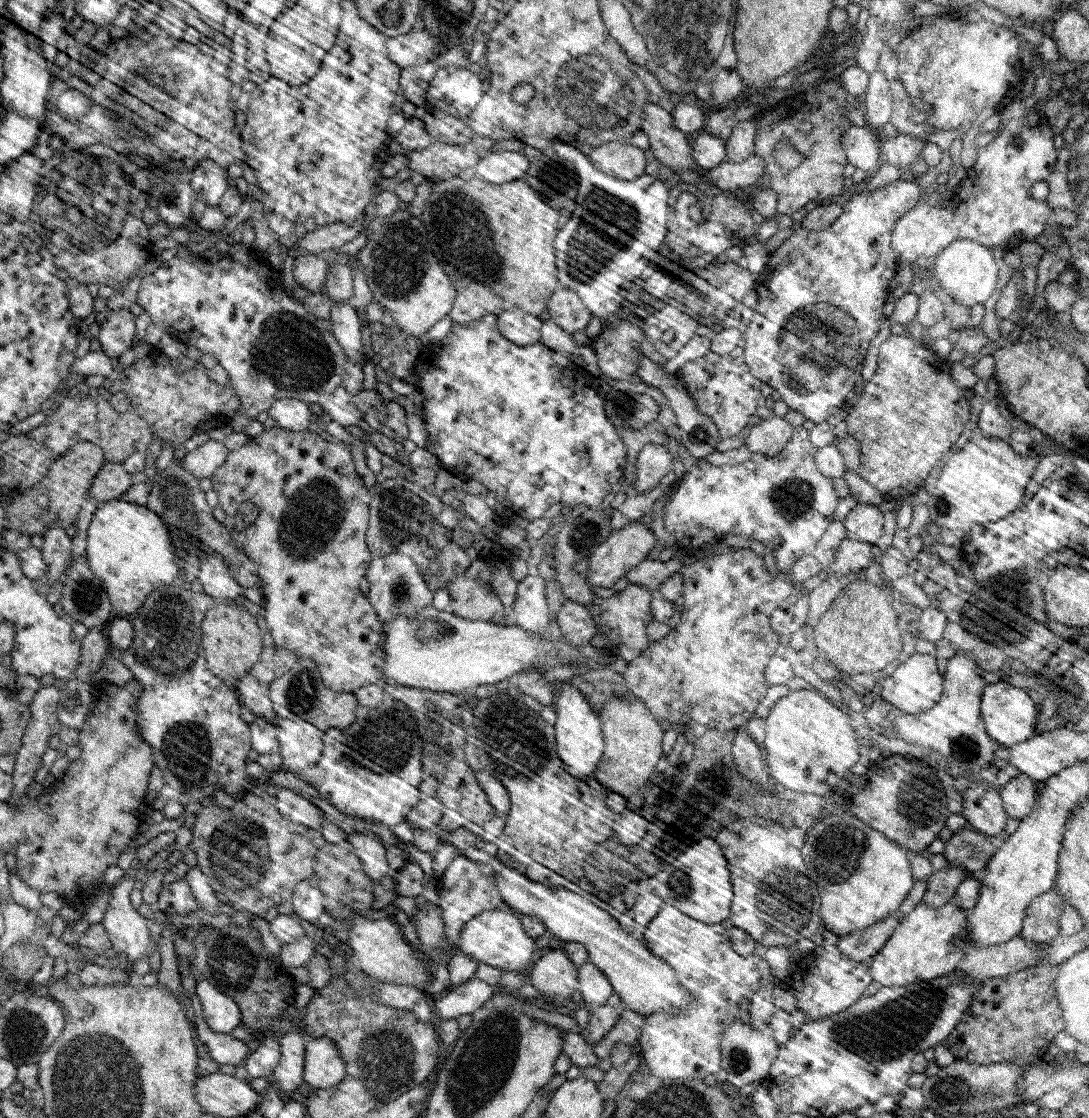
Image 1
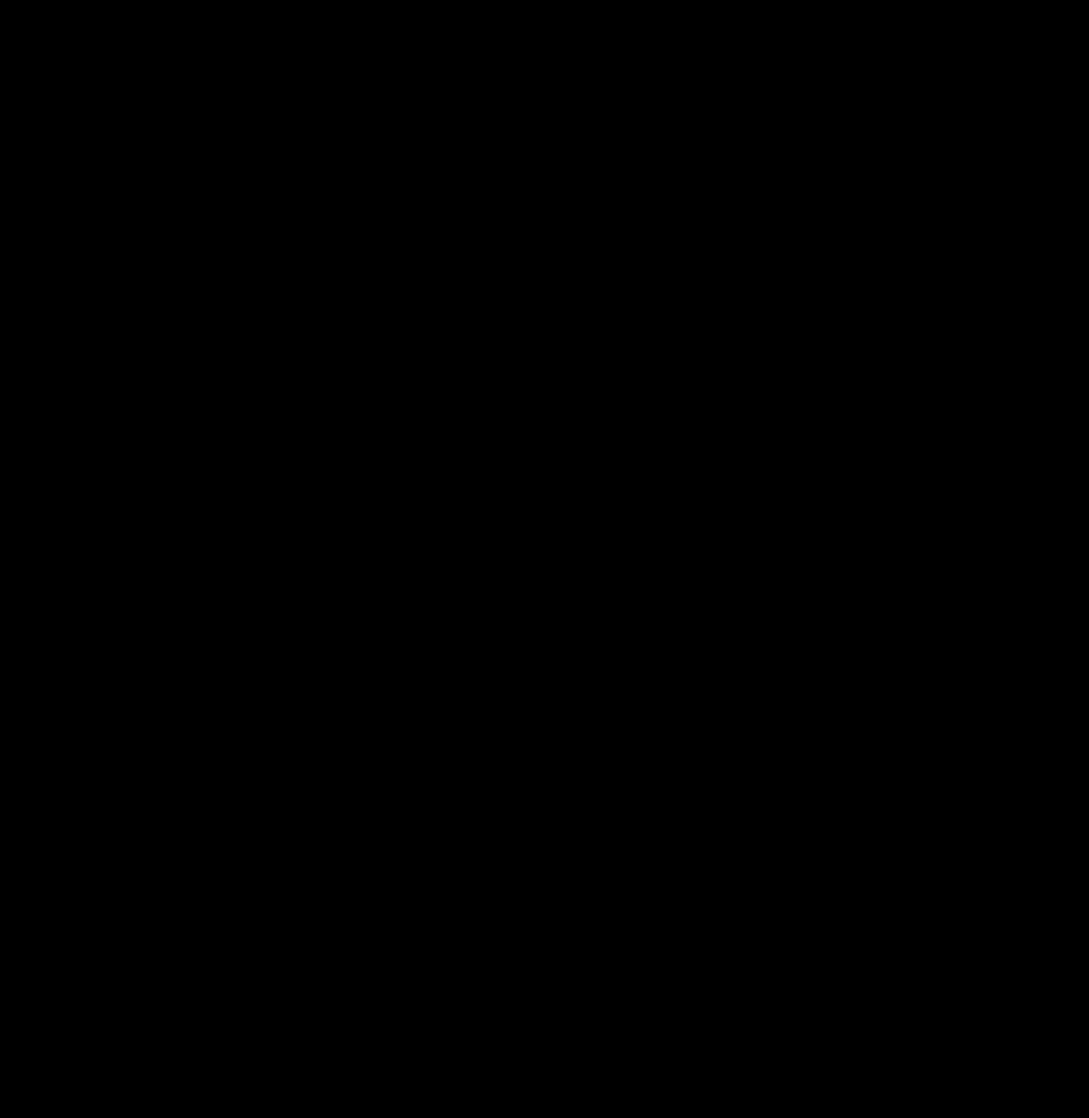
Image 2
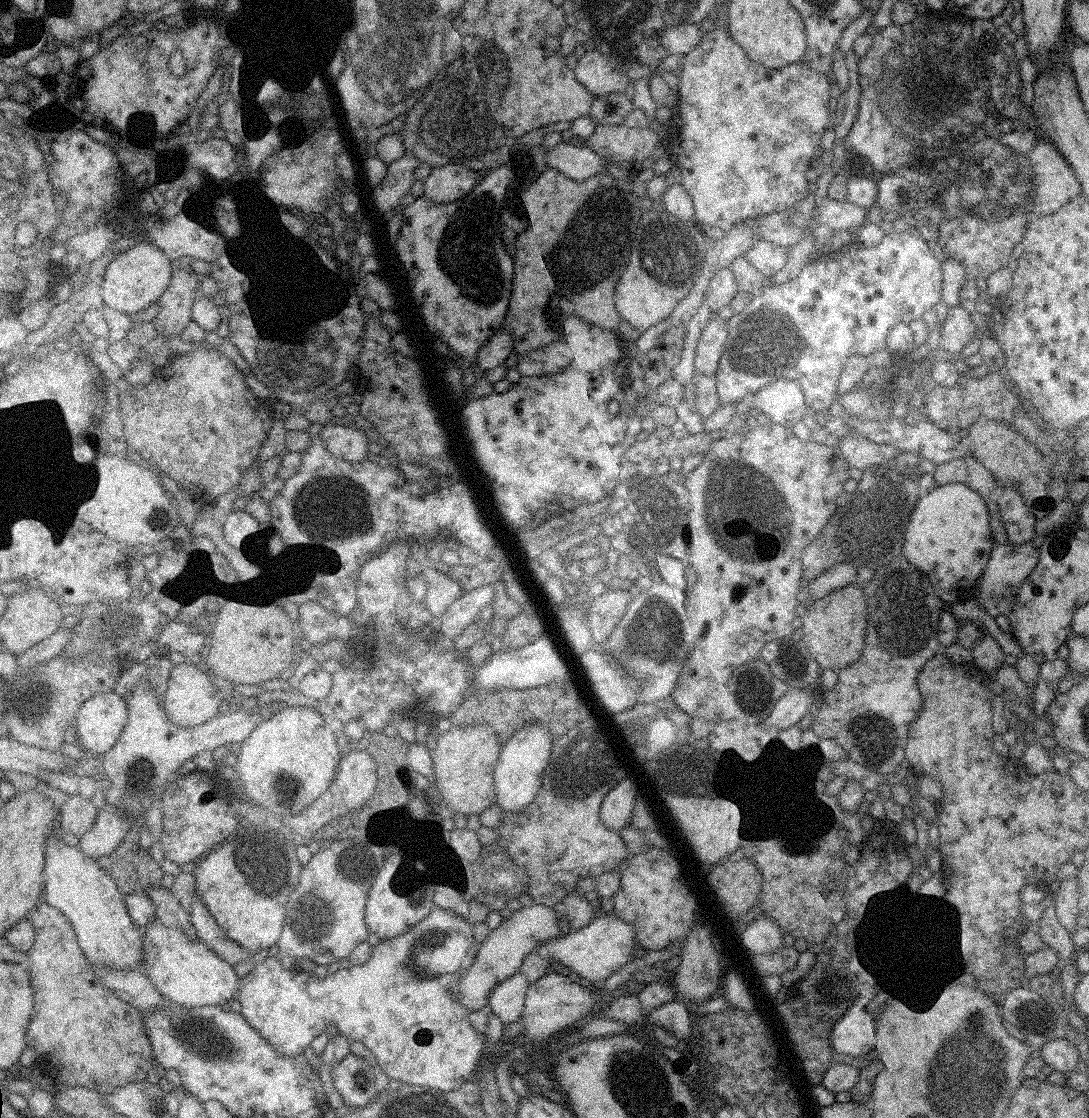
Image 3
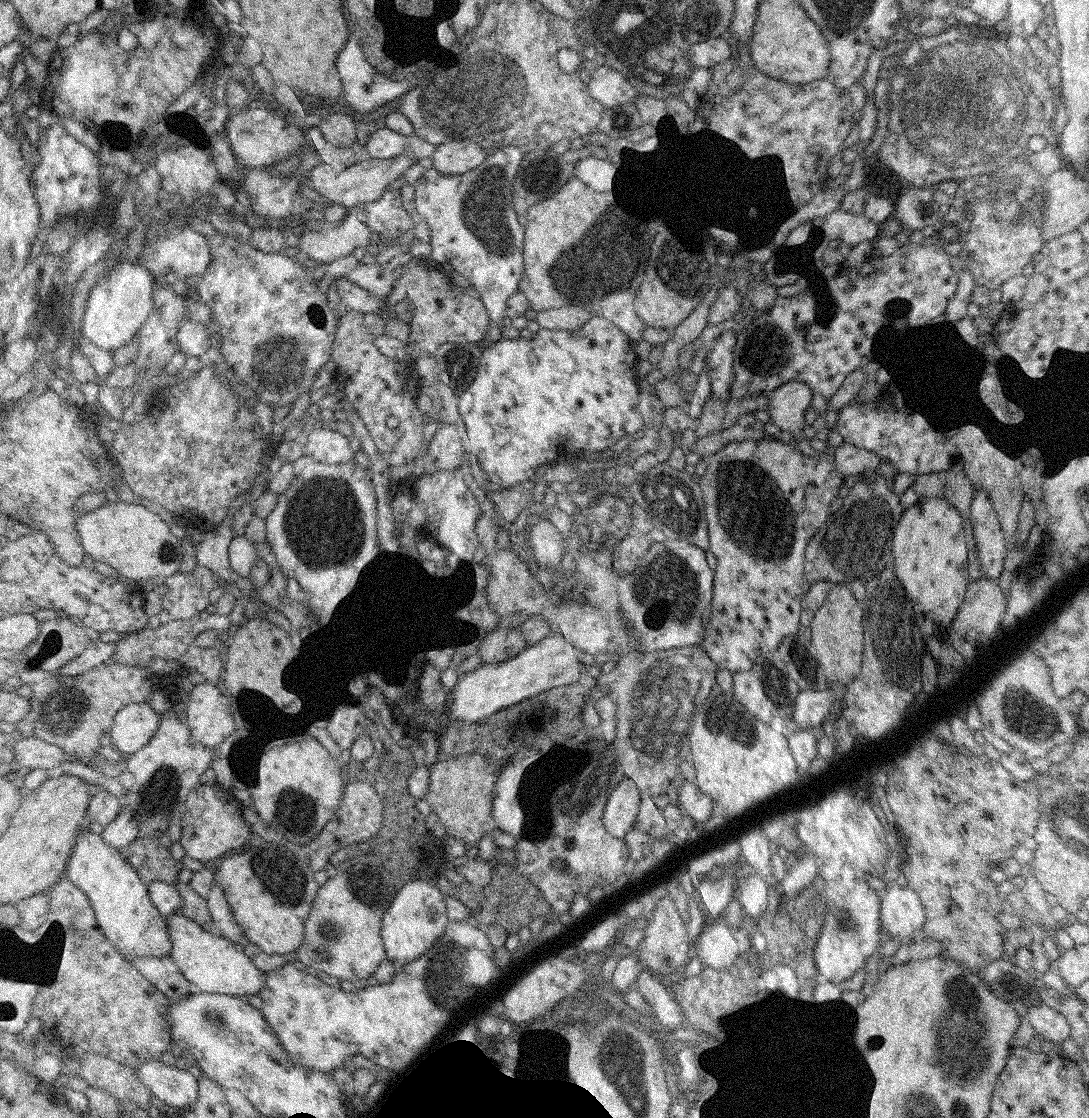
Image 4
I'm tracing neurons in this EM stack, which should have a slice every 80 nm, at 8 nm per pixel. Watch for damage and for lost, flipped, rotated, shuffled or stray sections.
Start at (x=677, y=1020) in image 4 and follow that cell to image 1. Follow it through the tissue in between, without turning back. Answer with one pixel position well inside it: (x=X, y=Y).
(x=463, y=1001)

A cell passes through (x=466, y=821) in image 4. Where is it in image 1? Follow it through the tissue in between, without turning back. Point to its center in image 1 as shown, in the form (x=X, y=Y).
(x=633, y=743)

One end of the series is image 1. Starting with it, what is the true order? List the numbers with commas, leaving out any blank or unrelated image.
1, 3, 4

